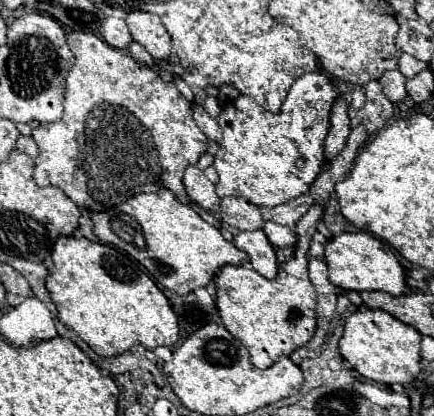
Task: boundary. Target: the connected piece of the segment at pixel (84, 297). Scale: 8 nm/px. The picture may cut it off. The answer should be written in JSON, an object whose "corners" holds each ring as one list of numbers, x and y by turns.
{"corners":[[62,236,56,240,52,250,52,268,46,276,46,288,56,302,58,318,62,324,72,328,86,344,94,348,100,356,116,356,132,346,144,346,144,348,156,348,156,346,171,347,179,340,178,317,170,308,168,298,162,294,162,290,144,274,142,266,128,256,124,250,92,242,86,238,76,236]]}

